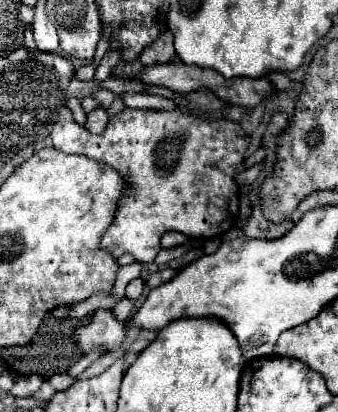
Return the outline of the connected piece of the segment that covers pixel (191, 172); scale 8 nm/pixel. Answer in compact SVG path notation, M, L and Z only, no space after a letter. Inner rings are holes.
M63 107L53 125L51 139L53 147L63 153L85 155L89 159L107 163L125 181L125 191L119 199L117 215L101 239L101 249L111 253L115 259L129 253L139 263L153 263L153 259L161 251L161 237L167 231L179 231L193 239L211 239L225 235L237 225L239 187L235 183L235 175L245 169L245 151L249 147L249 135L235 121L223 119L211 123L189 115L185 109L157 111L126 108L115 117L109 117L105 131L95 135L73 119L69 107Z

